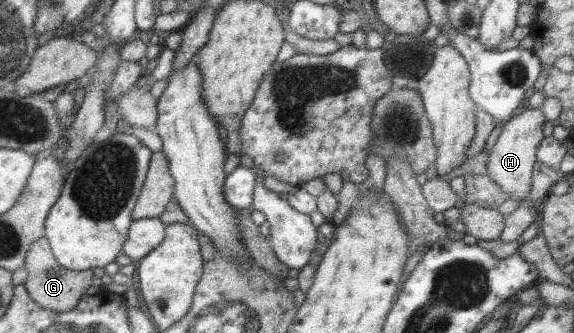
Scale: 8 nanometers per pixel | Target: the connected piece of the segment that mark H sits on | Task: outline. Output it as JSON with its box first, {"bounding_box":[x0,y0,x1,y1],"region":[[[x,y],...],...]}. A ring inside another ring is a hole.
{"bounding_box":[487,108,545,201],"region":[[[523,108],[518,110],[509,120],[505,121],[495,144],[488,154],[487,175],[504,192],[507,192],[509,199],[523,201],[530,192],[531,167],[535,161],[535,150],[542,138],[543,123],[545,117],[541,108]]]}

